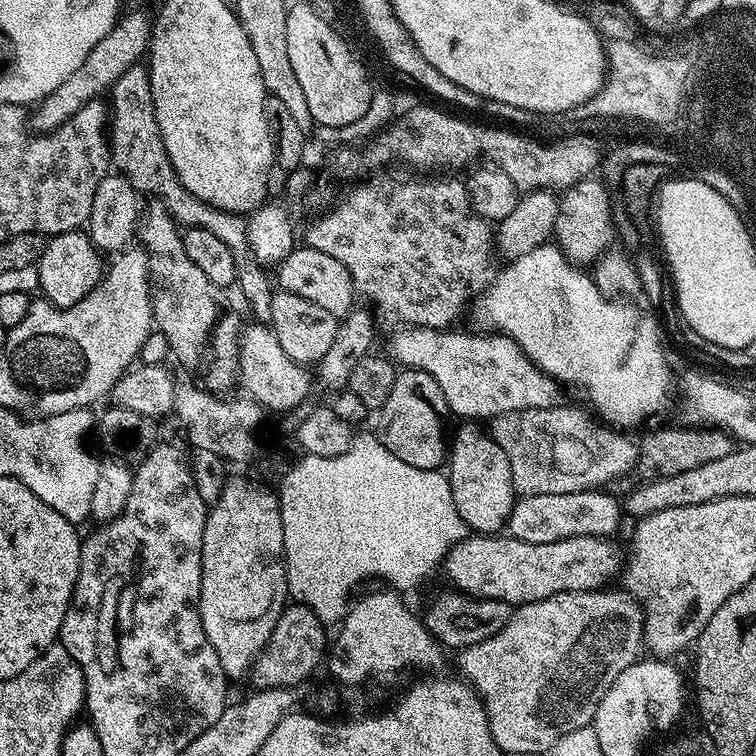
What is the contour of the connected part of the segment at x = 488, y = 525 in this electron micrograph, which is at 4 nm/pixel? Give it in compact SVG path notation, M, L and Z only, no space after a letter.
M472 422L461 423L456 441L450 444L450 459L446 464L454 506L465 529L476 534L500 534L505 531L512 508L518 499L510 474L510 458L502 446L483 427Z

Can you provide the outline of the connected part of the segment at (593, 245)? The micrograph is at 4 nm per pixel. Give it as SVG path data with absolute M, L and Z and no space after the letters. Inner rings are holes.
M600 178L580 180L574 186L563 189L554 240L569 261L577 266L595 265L611 245L608 243L612 240L612 200L608 194L610 188Z

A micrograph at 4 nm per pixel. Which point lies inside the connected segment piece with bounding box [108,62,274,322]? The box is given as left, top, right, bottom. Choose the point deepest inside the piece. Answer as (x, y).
(134, 139)

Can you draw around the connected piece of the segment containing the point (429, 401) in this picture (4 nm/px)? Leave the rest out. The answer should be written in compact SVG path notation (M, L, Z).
M417 368L397 371L394 384L386 402L378 409L380 416L380 443L402 458L406 466L418 466L418 470L440 470L446 464L446 440L444 444L444 419L449 419L448 403L442 394L442 386Z

